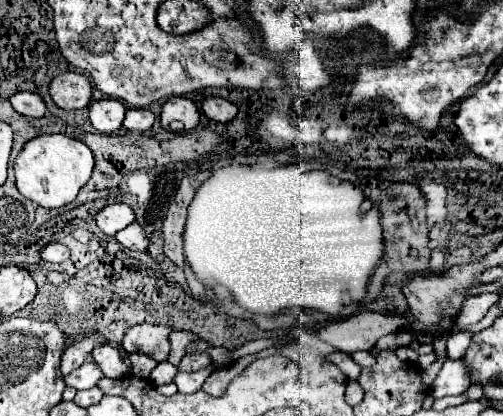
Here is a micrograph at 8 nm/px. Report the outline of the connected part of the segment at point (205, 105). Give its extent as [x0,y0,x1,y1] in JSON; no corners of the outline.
[202,96,238,122]

